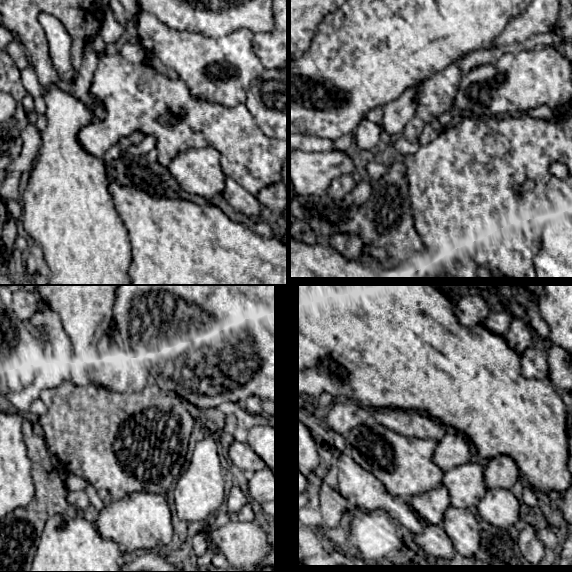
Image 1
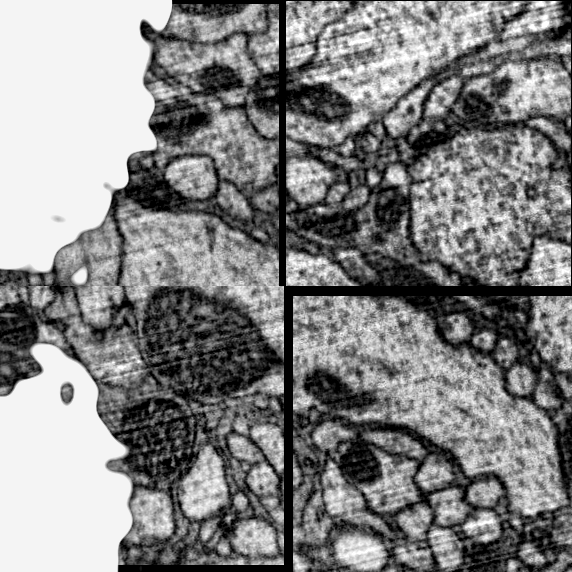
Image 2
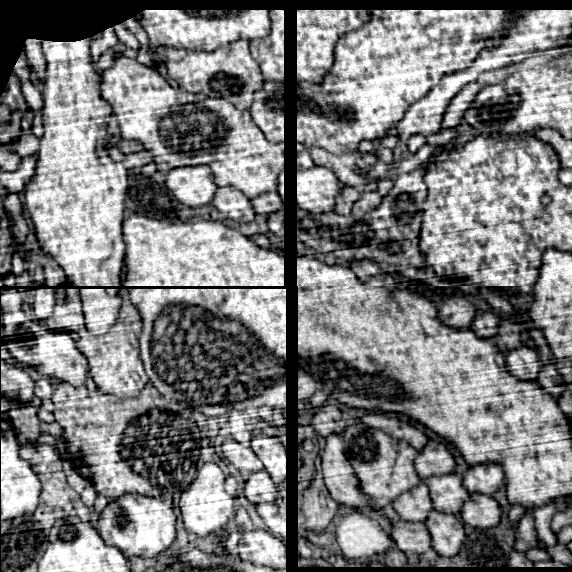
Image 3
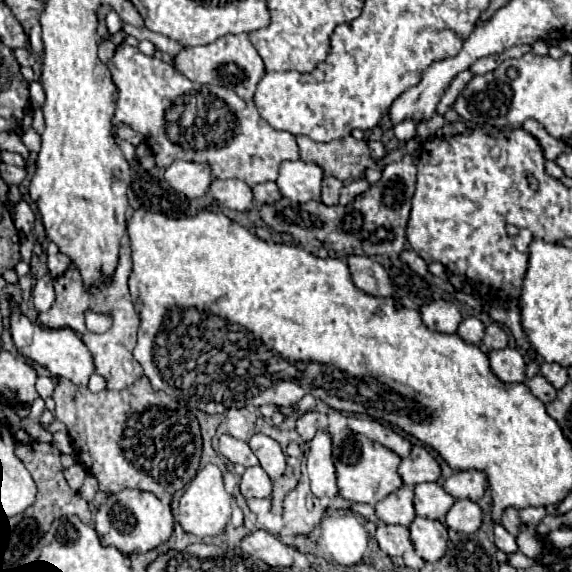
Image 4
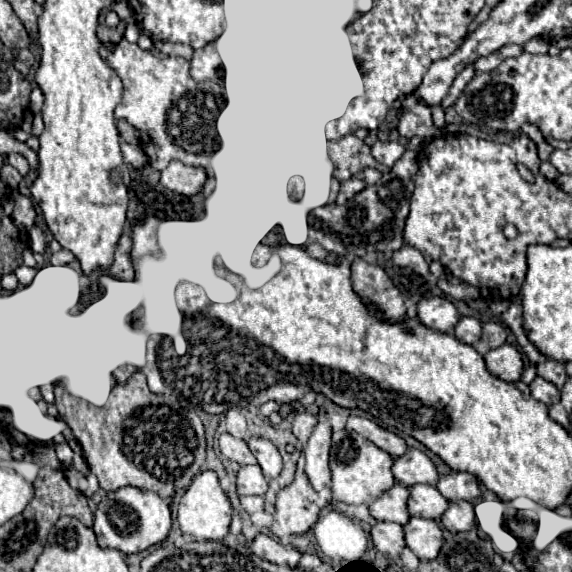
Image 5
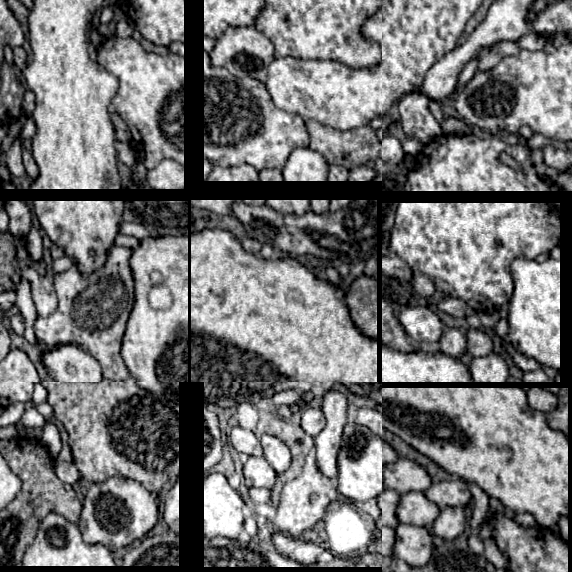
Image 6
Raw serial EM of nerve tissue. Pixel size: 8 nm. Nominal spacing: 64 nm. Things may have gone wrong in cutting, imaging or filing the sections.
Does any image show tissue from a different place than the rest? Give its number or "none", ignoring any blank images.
none

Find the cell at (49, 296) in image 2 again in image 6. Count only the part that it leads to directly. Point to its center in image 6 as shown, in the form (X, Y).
(44, 294)

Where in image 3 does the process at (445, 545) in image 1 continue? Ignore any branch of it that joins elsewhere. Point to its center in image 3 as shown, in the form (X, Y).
(413, 538)

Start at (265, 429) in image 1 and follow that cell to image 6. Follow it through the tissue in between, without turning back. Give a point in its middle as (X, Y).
(276, 451)

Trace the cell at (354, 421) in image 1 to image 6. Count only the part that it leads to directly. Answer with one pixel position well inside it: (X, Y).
(314, 421)

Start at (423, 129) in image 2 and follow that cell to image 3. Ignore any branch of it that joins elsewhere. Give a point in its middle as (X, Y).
(459, 106)

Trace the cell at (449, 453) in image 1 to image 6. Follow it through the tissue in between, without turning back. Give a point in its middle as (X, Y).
(405, 476)

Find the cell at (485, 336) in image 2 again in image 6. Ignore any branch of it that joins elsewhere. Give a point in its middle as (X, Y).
(453, 342)

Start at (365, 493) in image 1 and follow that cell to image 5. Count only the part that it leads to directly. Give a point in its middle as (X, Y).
(317, 450)

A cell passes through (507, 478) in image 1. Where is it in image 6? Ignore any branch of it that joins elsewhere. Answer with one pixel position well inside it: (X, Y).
(452, 493)

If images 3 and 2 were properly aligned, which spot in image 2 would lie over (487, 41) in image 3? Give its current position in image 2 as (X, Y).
(474, 32)

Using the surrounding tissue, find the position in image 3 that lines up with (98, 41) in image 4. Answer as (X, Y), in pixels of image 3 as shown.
(95, 50)

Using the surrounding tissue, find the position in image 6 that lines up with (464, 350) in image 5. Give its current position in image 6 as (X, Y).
(452, 362)

